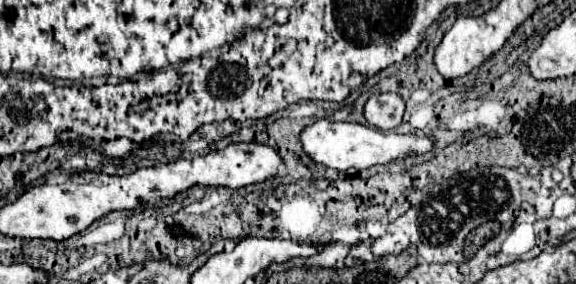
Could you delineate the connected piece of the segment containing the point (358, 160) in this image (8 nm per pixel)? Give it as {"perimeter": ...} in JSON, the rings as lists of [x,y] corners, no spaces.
{"perimeter":[[[317,120],[315,124],[307,126],[299,134],[303,152],[317,164],[335,168],[339,172],[347,172],[351,168],[365,170],[377,164],[387,164],[395,158],[407,156],[407,154],[423,154],[431,150],[433,138],[419,136],[419,134],[391,134],[381,132],[369,126],[361,124],[349,124],[349,122],[331,122],[331,120]]]}

